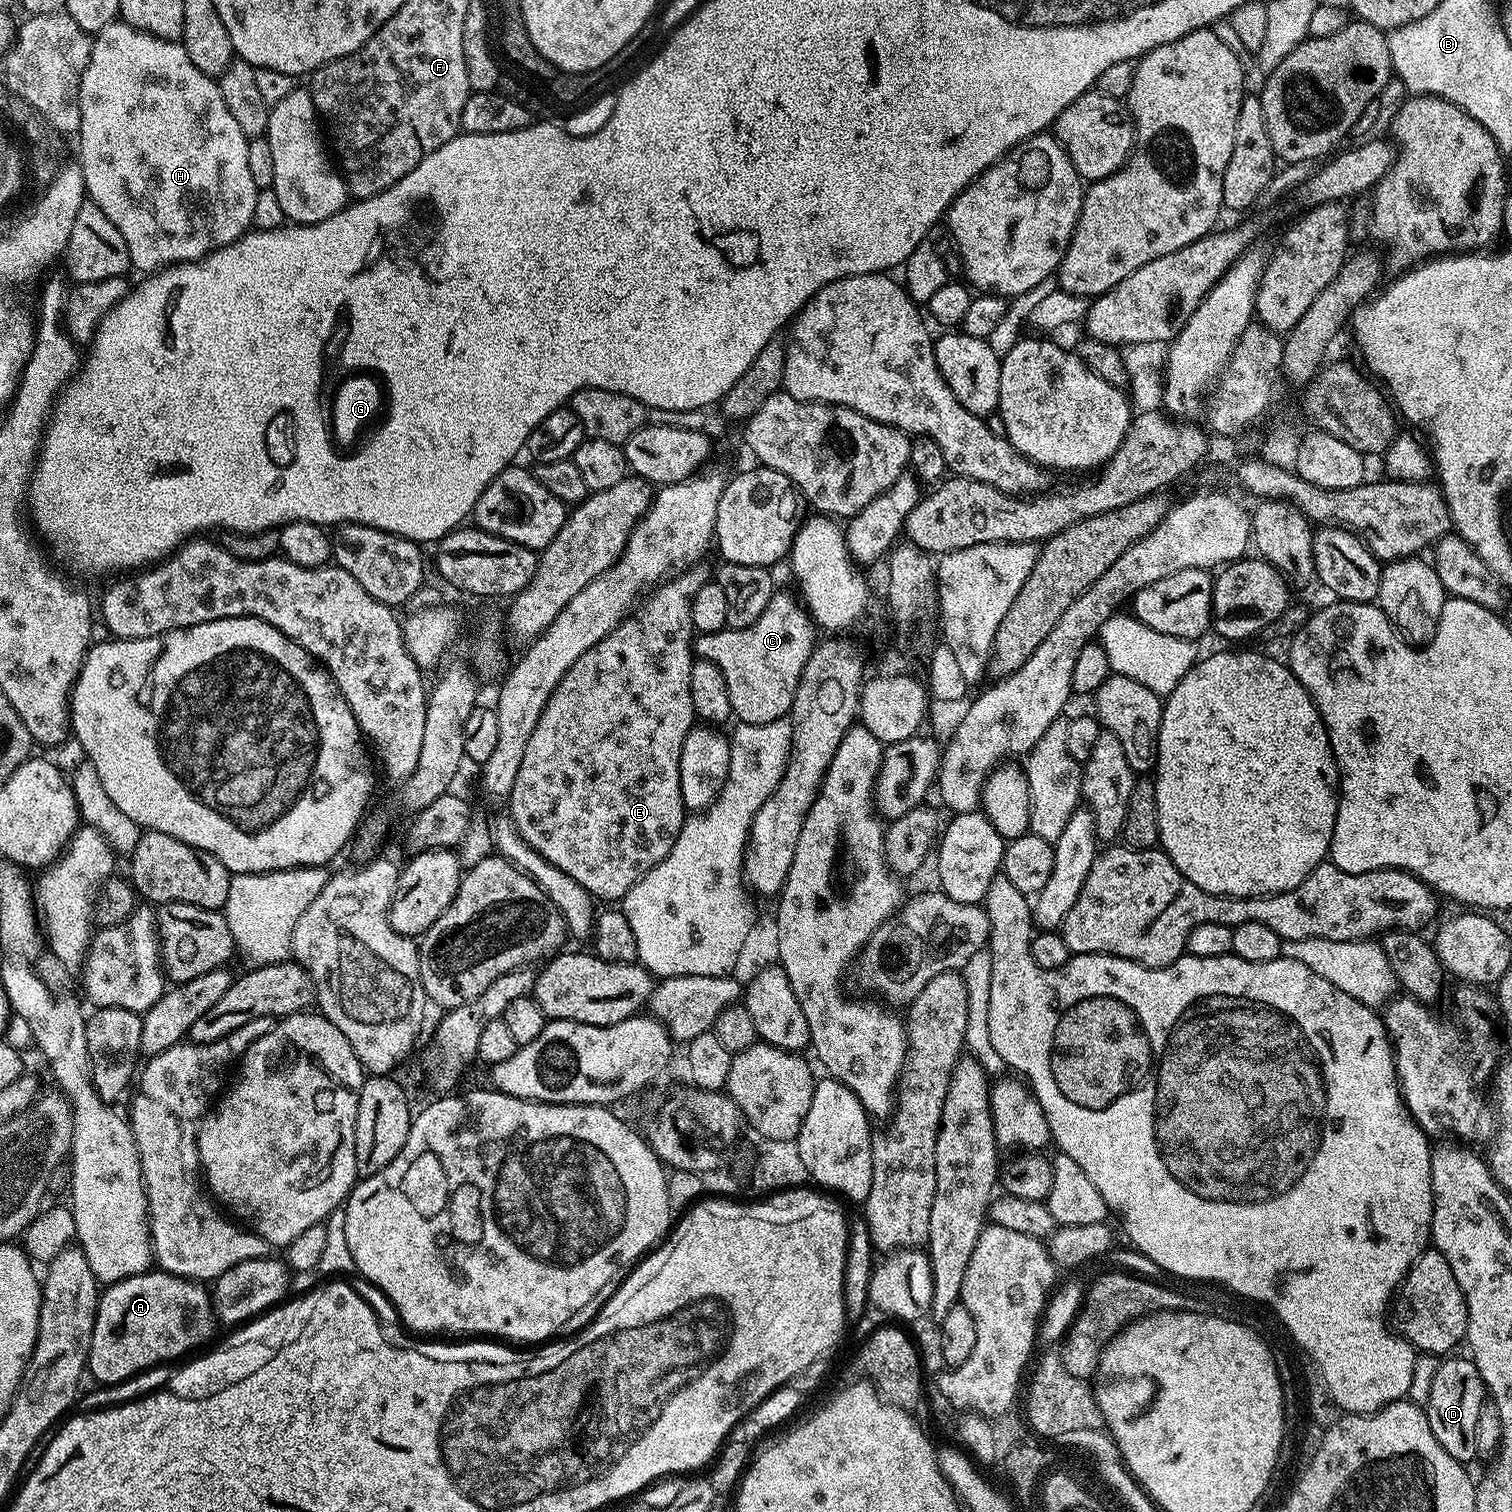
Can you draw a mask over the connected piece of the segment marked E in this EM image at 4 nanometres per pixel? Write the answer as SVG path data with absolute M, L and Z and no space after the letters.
M697 562L677 571L671 578L657 584L637 603L618 627L610 630L610 634L606 634L602 642L590 646L590 650L586 650L586 654L582 654L582 658L578 658L578 662L574 662L574 666L566 670L562 682L558 682L552 697L546 702L538 718L538 726L534 734L530 734L530 742L526 742L526 754L522 754L522 766L518 766L518 778L514 778L514 786L506 798L507 815L514 822L518 834L522 834L522 838L526 838L526 842L534 846L534 850L538 850L542 858L546 858L546 862L570 874L570 878L574 878L574 882L581 884L597 901L623 901L624 895L651 868L658 866L658 862L662 862L666 854L670 854L684 825L686 809L682 802L682 786L678 782L678 758L682 754L682 742L686 742L686 734L696 720L696 711L690 702L690 670L694 659L694 629L690 618L690 606L694 594L698 594L698 590L702 590L702 586L709 583L709 580L710 568L708 572L704 562Z

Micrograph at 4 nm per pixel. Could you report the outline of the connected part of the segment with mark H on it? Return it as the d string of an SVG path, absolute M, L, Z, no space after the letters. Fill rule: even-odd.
M123 22L107 24L102 31L95 33L92 41L90 62L80 83L79 105L78 163L84 172L87 199L96 204L98 210L102 210L102 214L106 214L110 222L114 222L114 226L118 226L118 234L122 234L126 250L130 254L130 265L133 269L137 268L140 274L151 274L161 268L169 268L172 264L189 264L191 260L200 260L222 246L230 246L230 242L234 242L252 228L254 198L258 189L254 186L254 178L250 178L250 165L246 154L250 138L242 134L238 122L230 115L230 110L226 110L219 83L213 77L202 74L202 70L198 70L198 66L190 62L190 54L186 54L183 43L163 40Z

